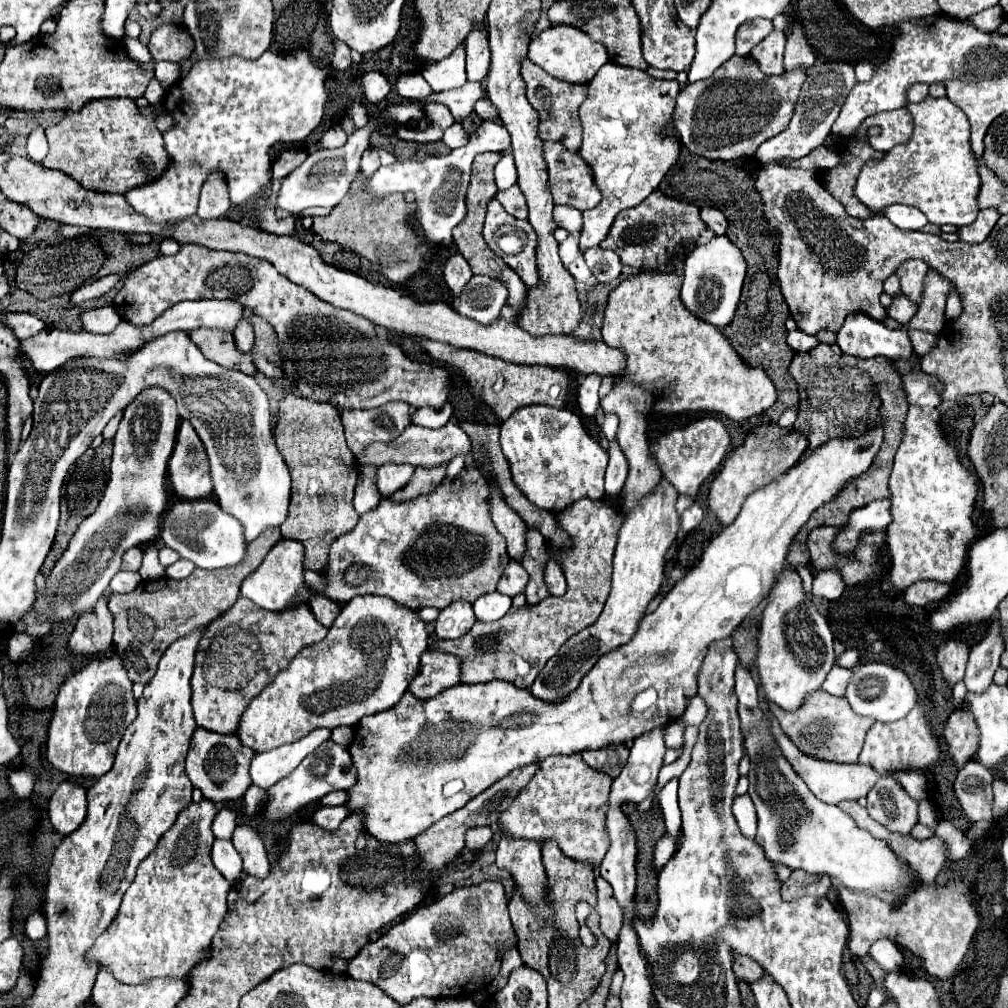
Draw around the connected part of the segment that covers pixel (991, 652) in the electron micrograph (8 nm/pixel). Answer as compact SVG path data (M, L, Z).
M994 616L988 636L976 646L972 646L966 676L964 676L964 684L968 692L980 694L982 690L986 690L986 686L992 684L992 676L1000 666L1002 650L1004 650L1004 644L1000 636L1000 624L998 624L998 618Z

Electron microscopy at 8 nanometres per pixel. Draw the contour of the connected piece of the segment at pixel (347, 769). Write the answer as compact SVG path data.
M326 740L312 754L308 754L294 772L290 772L286 778L278 780L268 790L268 804L264 808L264 818L270 824L282 822L282 820L290 818L294 812L302 810L304 806L308 806L312 802L318 802L328 792L348 790L352 784L356 784L356 772L352 768L348 746L340 746L340 744L334 744L334 742Z

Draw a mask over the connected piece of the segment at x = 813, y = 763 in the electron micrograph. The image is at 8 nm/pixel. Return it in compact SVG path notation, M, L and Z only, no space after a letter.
M776 718L770 720L772 722L772 734L778 740L784 756L788 758L788 762L792 764L792 768L798 772L798 776L808 784L808 788L826 804L840 804L844 800L860 800L868 794L868 790L878 782L878 778L886 776L880 774L876 770L872 770L870 766L862 766L862 764L840 764L840 762L826 762L826 760L818 760L818 758L810 758L808 754L800 754L800 750L794 746L794 742L790 742L790 738L786 738L786 734L782 734L782 728L778 726Z

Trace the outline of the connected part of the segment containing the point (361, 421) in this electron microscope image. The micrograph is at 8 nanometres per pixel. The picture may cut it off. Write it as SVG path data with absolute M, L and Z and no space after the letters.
M388 402L374 410L342 410L338 408L344 426L346 444L358 458L372 442L392 442L410 424L410 406Z

